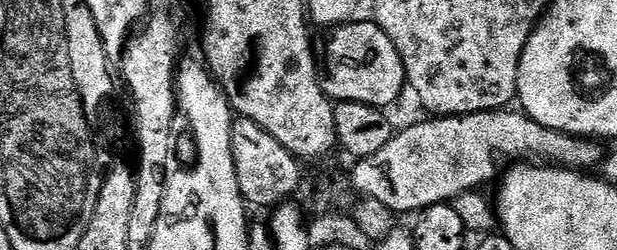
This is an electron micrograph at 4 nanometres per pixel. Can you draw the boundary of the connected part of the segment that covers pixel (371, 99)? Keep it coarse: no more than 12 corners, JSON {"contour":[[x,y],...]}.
{"contour":[[389,32],[328,33],[319,79],[334,102],[388,109],[407,88]]}

